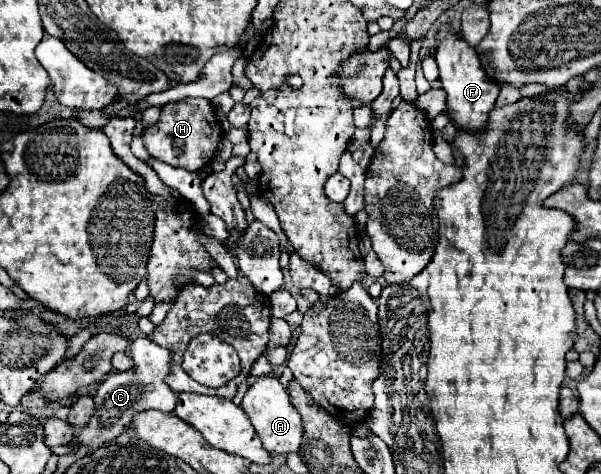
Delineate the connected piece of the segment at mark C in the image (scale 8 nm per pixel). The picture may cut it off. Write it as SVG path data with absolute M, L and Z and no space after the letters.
M147 337L135 339L131 345L133 375L113 373L105 383L99 385L99 389L93 395L93 401L97 407L95 417L99 417L99 427L95 427L95 423L91 423L91 419L89 419L89 423L77 431L77 441L69 443L69 447L73 447L75 451L79 447L87 447L89 451L95 451L99 447L109 445L113 439L117 439L125 431L125 427L131 425L133 415L137 415L141 411L157 409L161 413L171 413L175 409L177 393L171 393L171 389L167 389L167 383L165 383L165 377L169 371L169 357L171 357L171 353L167 353L167 349L155 345Z

